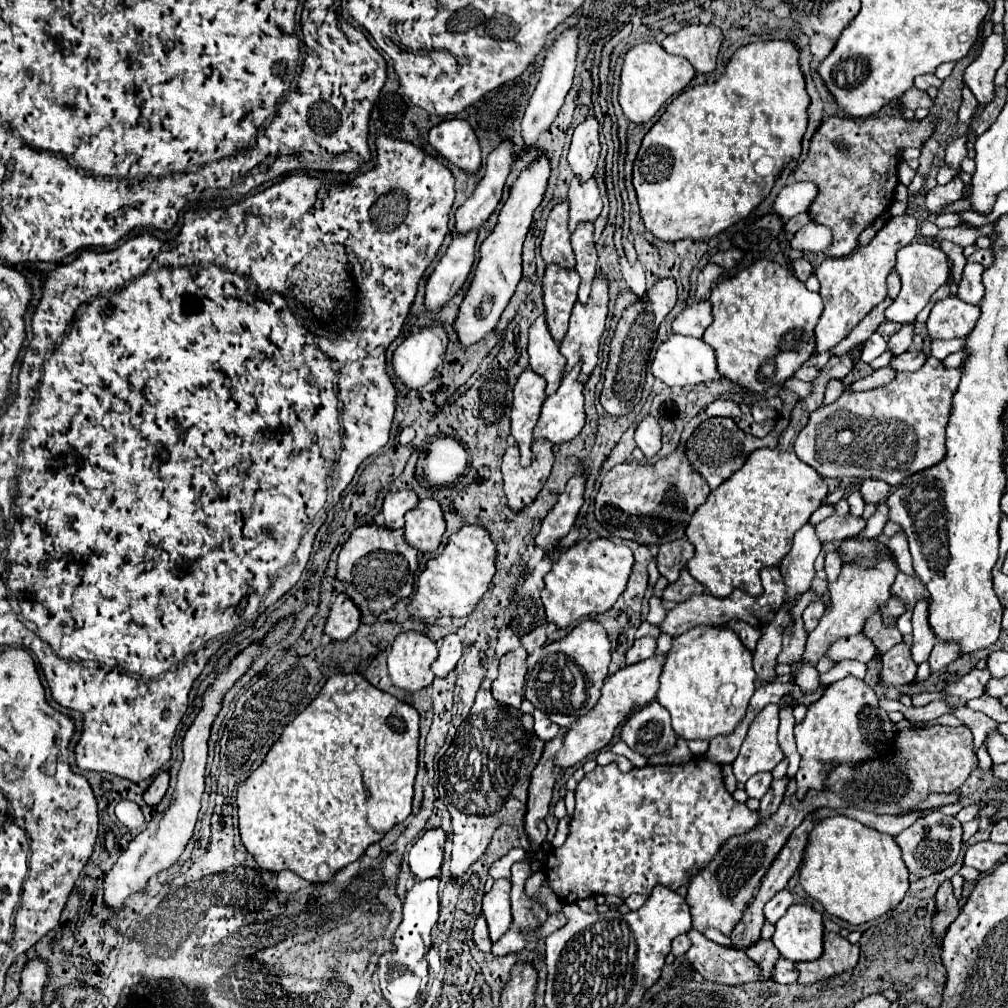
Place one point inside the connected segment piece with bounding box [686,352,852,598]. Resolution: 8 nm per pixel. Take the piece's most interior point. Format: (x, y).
(748, 522)

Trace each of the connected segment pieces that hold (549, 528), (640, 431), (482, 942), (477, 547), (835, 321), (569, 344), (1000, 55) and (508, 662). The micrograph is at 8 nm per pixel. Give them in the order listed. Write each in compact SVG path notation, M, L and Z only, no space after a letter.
M580 472L576 476L572 476L568 482L566 482L566 488L564 492L560 494L558 502L554 504L554 508L548 512L548 516L544 518L542 522L542 528L536 536L536 546L542 550L542 552L548 552L552 550L560 538L564 538L570 528L574 526L576 522L576 516L580 512L580 506L582 506L582 496L584 496L584 484L586 484L586 474Z
M648 414L640 420L634 440L636 440L638 448L644 452L644 456L652 458L660 450L660 436L662 436L662 430L660 430L658 420Z
M480 914L480 916L476 918L476 922L474 922L472 940L474 940L474 944L476 944L476 948L478 948L480 952L490 952L492 942L490 942L490 938L488 938L488 934L486 934L486 920L482 918L482 914Z
M476 524L462 526L456 534L450 536L442 554L430 558L426 562L424 572L418 574L416 592L410 596L408 604L410 616L418 620L430 620L442 616L468 616L490 586L490 580L496 572L494 560L496 560L496 546L490 540L488 530Z
M902 214L890 218L876 232L876 236L868 246L854 250L854 254L848 254L846 258L826 258L816 268L814 274L820 280L820 296L824 302L824 312L814 328L814 338L816 338L814 354L822 354L834 348L876 304L880 304L886 298L886 278L894 270L896 252L902 246L916 240L916 236L918 236L918 222L912 216Z
M598 274L594 284L592 284L592 292L590 292L590 300L586 306L576 304L572 314L570 314L570 328L566 338L560 342L560 352L566 358L566 368L564 372L570 372L574 368L574 364L582 364L580 368L580 376L578 382L588 382L596 362L598 362L598 346L600 346L600 336L604 332L604 324L606 324L606 314L608 314L608 282Z
M990 34L974 62L964 70L964 84L972 90L978 106L986 106L994 100L994 74L1004 62L1006 44L1002 34Z
M516 648L500 658L498 678L492 682L492 696L506 706L520 708L526 676L526 650Z

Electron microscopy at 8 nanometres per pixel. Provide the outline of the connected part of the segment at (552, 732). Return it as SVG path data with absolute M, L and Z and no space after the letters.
M534 710L534 734L538 738L542 738L544 742L548 740L554 740L560 732L558 726L554 726L554 722L550 722L550 718L546 718L546 714L542 714L540 710Z

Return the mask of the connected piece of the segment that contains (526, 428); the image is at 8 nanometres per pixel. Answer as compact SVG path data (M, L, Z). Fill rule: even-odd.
M532 370L522 372L514 386L514 400L512 400L512 414L510 414L510 436L516 440L522 466L528 466L532 462L530 434L538 422L542 402L546 400L544 388L546 388L546 382L542 382L542 378L538 378L538 374L532 374Z

